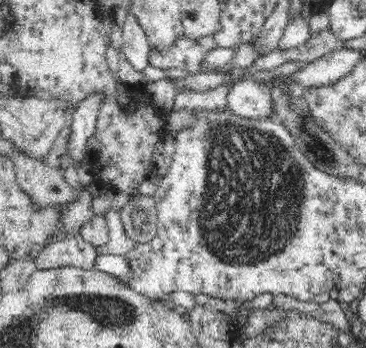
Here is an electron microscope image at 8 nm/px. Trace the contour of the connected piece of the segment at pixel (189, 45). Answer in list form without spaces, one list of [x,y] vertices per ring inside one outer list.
[[[182,37],[178,41],[178,45],[170,49],[168,55],[160,55],[151,51],[149,63],[162,69],[182,68],[190,75],[212,73],[214,68],[216,69],[216,75],[222,75],[222,77],[226,77],[230,73],[230,68],[227,66],[210,66],[208,64],[208,51],[204,50],[196,40],[188,37]]]

